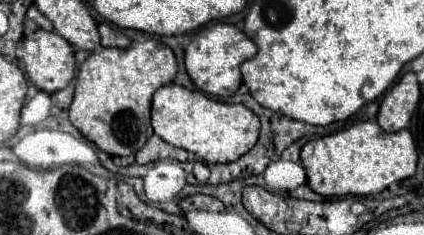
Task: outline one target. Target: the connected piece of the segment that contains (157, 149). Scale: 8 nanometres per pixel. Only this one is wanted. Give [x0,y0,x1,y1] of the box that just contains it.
[136,136,194,164]

